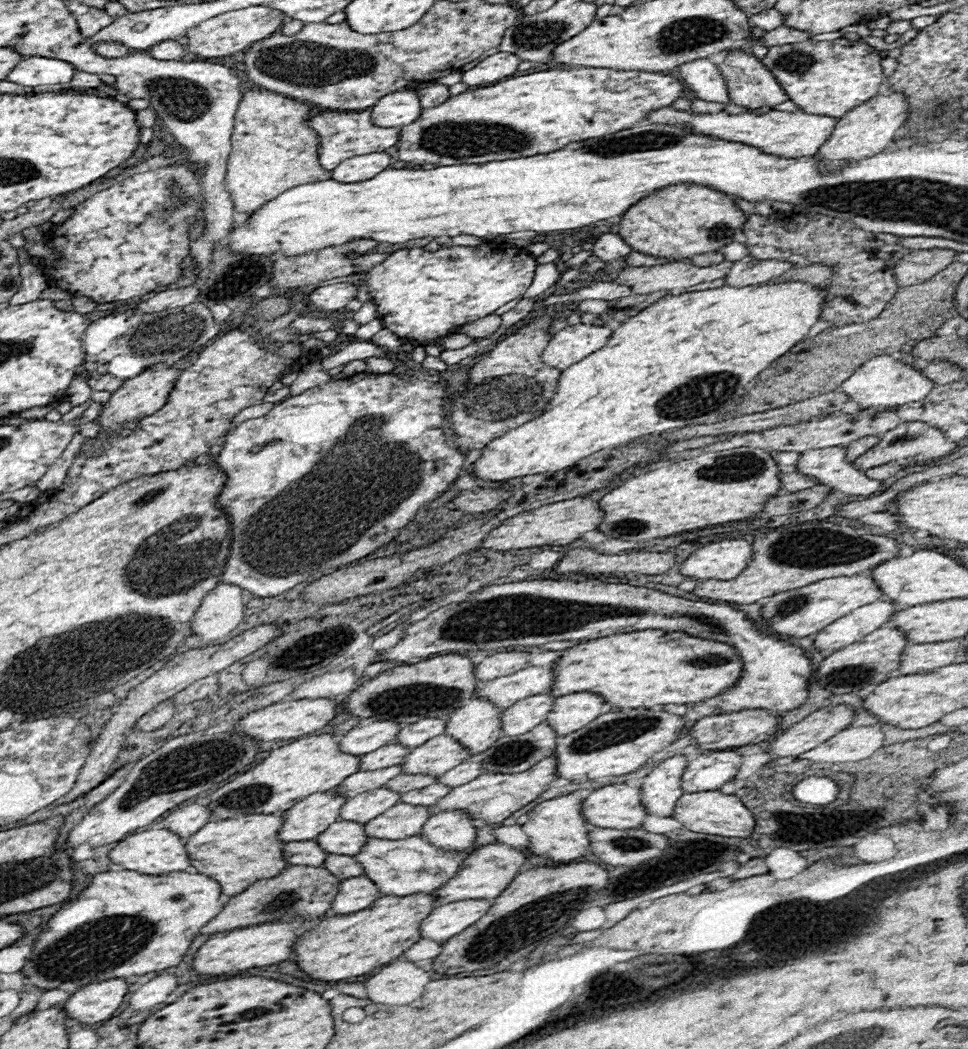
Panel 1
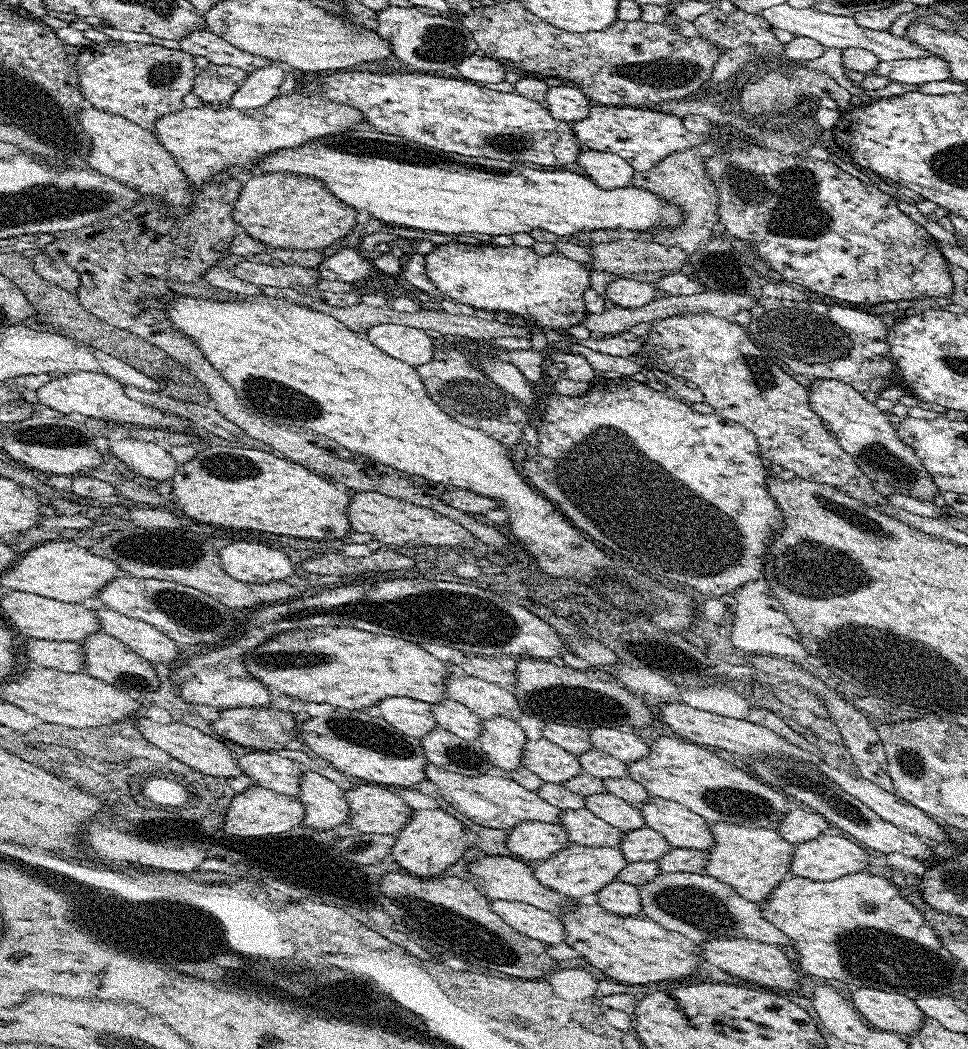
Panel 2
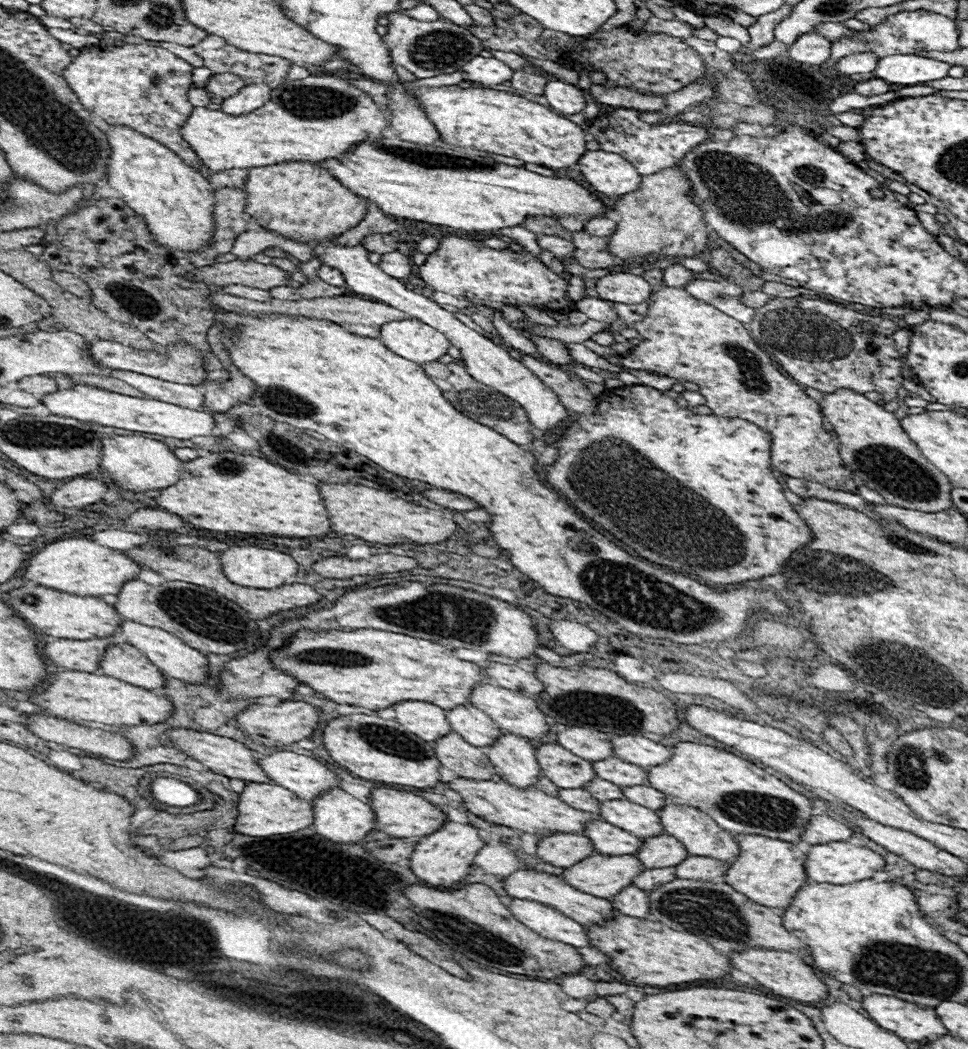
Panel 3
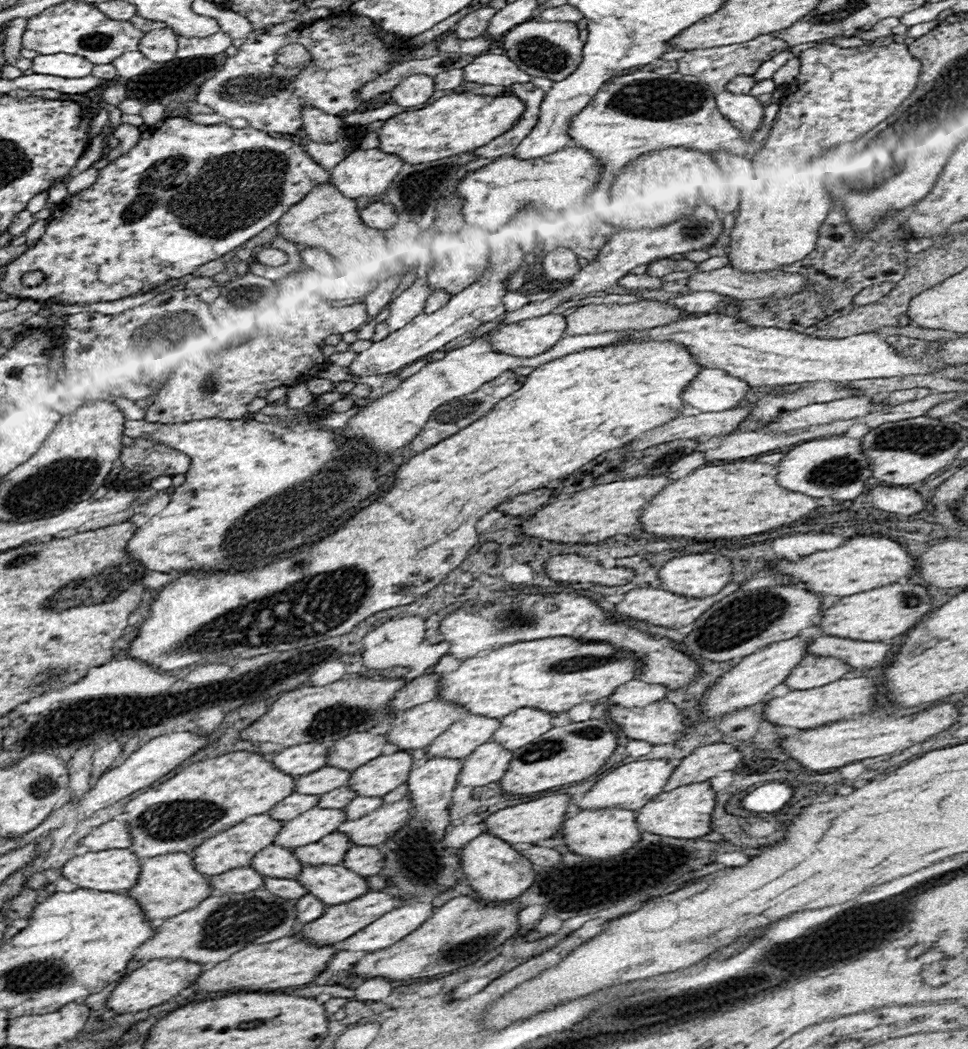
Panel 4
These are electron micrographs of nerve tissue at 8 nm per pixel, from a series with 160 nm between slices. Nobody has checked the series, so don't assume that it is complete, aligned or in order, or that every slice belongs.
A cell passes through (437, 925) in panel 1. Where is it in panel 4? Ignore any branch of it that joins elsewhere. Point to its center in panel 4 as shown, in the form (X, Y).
(399, 922)

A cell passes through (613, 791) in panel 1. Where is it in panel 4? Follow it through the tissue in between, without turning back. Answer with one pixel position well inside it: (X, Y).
(530, 823)

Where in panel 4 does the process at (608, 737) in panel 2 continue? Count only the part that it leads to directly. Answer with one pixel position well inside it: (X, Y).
(303, 758)

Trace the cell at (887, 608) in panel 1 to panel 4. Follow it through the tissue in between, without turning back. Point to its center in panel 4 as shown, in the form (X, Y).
(751, 678)

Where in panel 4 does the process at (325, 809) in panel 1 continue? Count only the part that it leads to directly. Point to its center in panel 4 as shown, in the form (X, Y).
(233, 848)

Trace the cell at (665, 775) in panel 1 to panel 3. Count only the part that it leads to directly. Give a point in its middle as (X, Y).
(339, 817)

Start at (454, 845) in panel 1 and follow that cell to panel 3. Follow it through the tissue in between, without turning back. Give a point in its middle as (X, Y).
(560, 850)

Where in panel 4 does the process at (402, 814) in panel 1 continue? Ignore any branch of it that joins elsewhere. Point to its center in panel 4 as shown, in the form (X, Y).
(331, 850)

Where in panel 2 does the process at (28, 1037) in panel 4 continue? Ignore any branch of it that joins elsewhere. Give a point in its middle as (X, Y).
(899, 1015)

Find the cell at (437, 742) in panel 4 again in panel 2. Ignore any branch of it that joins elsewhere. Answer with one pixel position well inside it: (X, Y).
(453, 716)

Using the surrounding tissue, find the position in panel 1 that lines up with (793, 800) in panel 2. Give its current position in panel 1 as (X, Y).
(174, 800)

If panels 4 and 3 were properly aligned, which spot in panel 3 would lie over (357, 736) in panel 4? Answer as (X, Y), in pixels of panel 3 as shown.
(601, 733)

